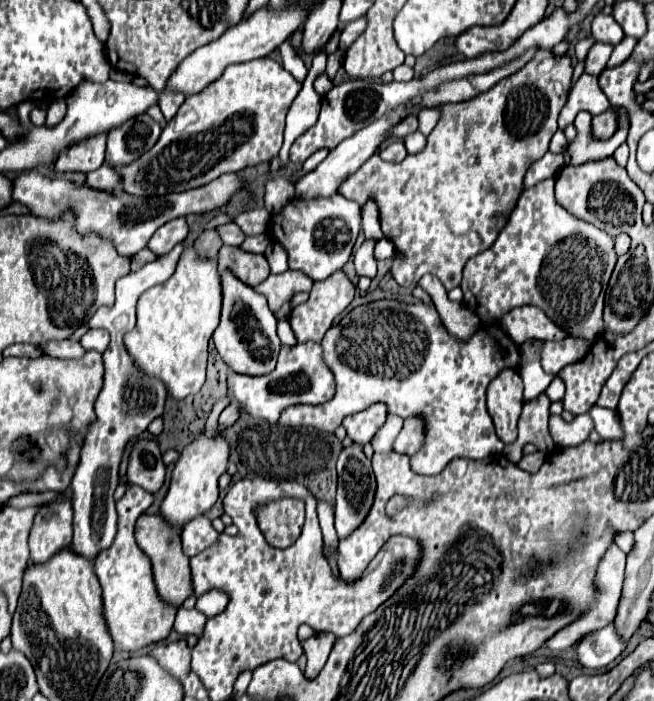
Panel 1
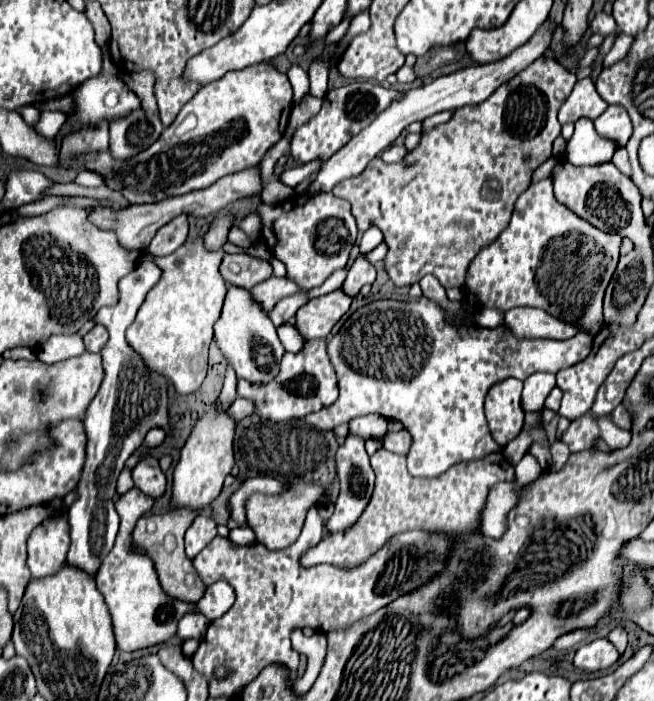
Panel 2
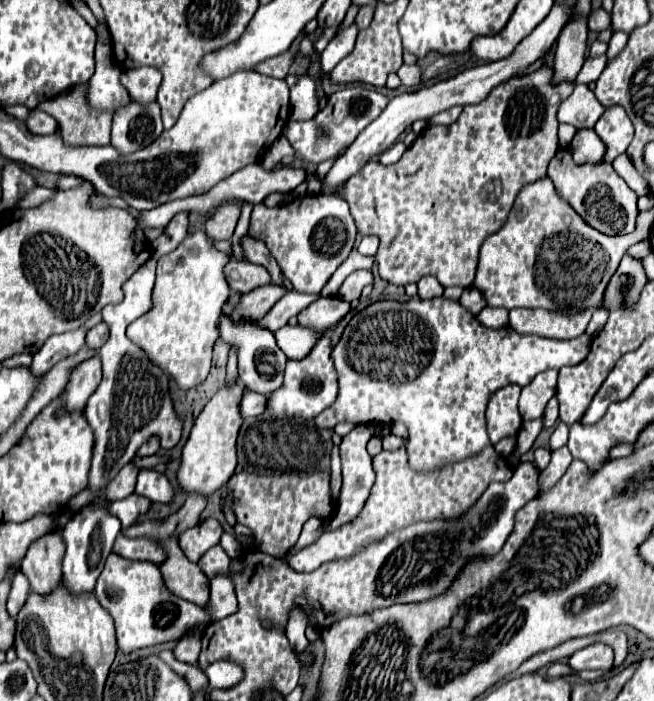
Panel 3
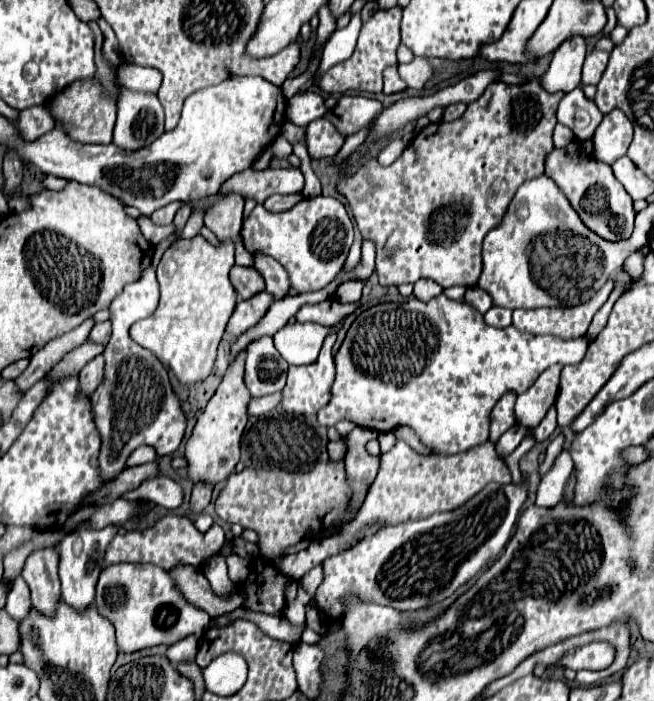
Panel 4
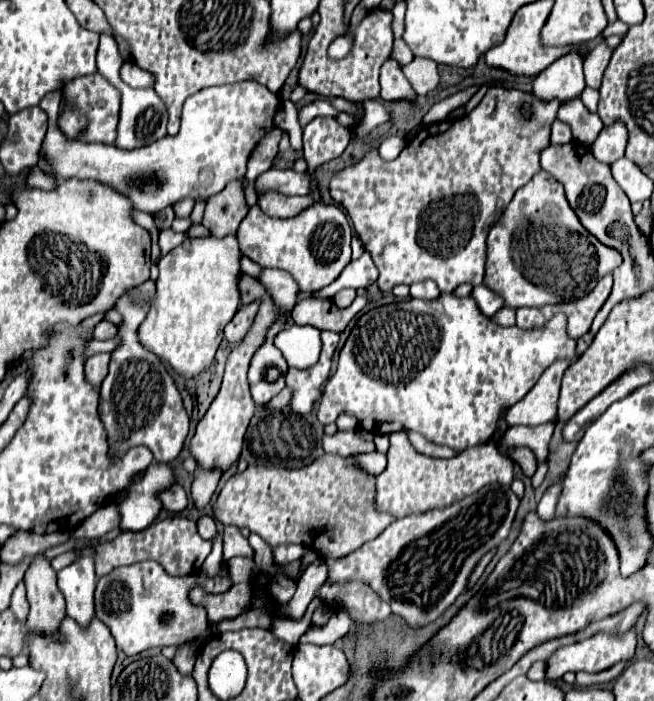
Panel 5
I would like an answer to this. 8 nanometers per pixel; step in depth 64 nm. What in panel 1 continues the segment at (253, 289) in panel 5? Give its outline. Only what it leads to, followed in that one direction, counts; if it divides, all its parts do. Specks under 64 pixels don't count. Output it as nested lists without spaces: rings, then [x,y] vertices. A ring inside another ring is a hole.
[[[224,246],[218,252],[218,270],[230,270],[252,288],[270,274],[270,266],[262,254],[248,254],[236,246]]]

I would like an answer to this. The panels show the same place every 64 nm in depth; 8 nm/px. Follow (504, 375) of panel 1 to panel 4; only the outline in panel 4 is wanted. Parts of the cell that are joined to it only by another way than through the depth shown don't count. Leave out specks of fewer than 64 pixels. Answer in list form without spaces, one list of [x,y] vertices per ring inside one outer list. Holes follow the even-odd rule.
[[[506,394],[502,400],[498,400],[494,412],[492,412],[492,426],[490,435],[486,443],[476,446],[468,452],[456,454],[456,456],[422,456],[414,452],[406,442],[396,440],[394,448],[386,454],[382,454],[382,464],[376,480],[370,486],[370,492],[358,510],[356,518],[342,530],[340,536],[326,538],[326,540],[314,540],[308,550],[284,556],[276,562],[276,570],[282,572],[284,576],[298,578],[308,572],[314,564],[322,564],[328,556],[338,554],[344,550],[346,544],[352,542],[352,538],[360,532],[360,528],[372,524],[372,522],[382,522],[382,524],[400,524],[404,520],[416,520],[416,518],[426,518],[428,514],[434,512],[446,512],[452,508],[458,508],[466,500],[470,500],[474,494],[478,494],[489,482],[508,484],[512,482],[512,476],[503,458],[496,456],[494,440],[498,440],[508,428],[516,424],[514,420],[514,402],[516,394]]]

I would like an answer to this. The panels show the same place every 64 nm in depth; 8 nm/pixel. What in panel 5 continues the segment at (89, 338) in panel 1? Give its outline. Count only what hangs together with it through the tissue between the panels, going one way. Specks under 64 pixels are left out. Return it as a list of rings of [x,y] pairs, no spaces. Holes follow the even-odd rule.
[[[102,320],[96,328],[94,328],[94,334],[96,334],[96,340],[108,340],[108,338],[114,338],[116,336],[116,326],[110,322],[110,320]]]

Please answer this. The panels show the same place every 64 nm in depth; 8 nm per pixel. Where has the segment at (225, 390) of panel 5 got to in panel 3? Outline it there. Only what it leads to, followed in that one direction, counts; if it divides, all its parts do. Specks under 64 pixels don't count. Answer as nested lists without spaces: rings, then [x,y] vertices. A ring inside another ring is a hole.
[[[240,382],[236,384],[224,384],[204,406],[200,416],[194,422],[194,428],[190,432],[188,442],[182,450],[182,464],[178,470],[178,484],[188,494],[202,494],[210,496],[216,492],[222,484],[228,482],[228,478],[234,474],[238,456],[236,456],[236,438],[238,430],[242,426],[240,416],[240,400],[244,396],[244,386]]]

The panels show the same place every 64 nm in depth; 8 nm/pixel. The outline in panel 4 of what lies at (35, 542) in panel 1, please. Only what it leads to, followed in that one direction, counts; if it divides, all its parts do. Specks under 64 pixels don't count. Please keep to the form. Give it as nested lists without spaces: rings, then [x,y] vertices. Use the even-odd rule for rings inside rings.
[[[44,548],[28,556],[22,574],[32,594],[32,608],[48,618],[56,614],[56,606],[62,600],[56,568],[58,568],[58,550]]]

